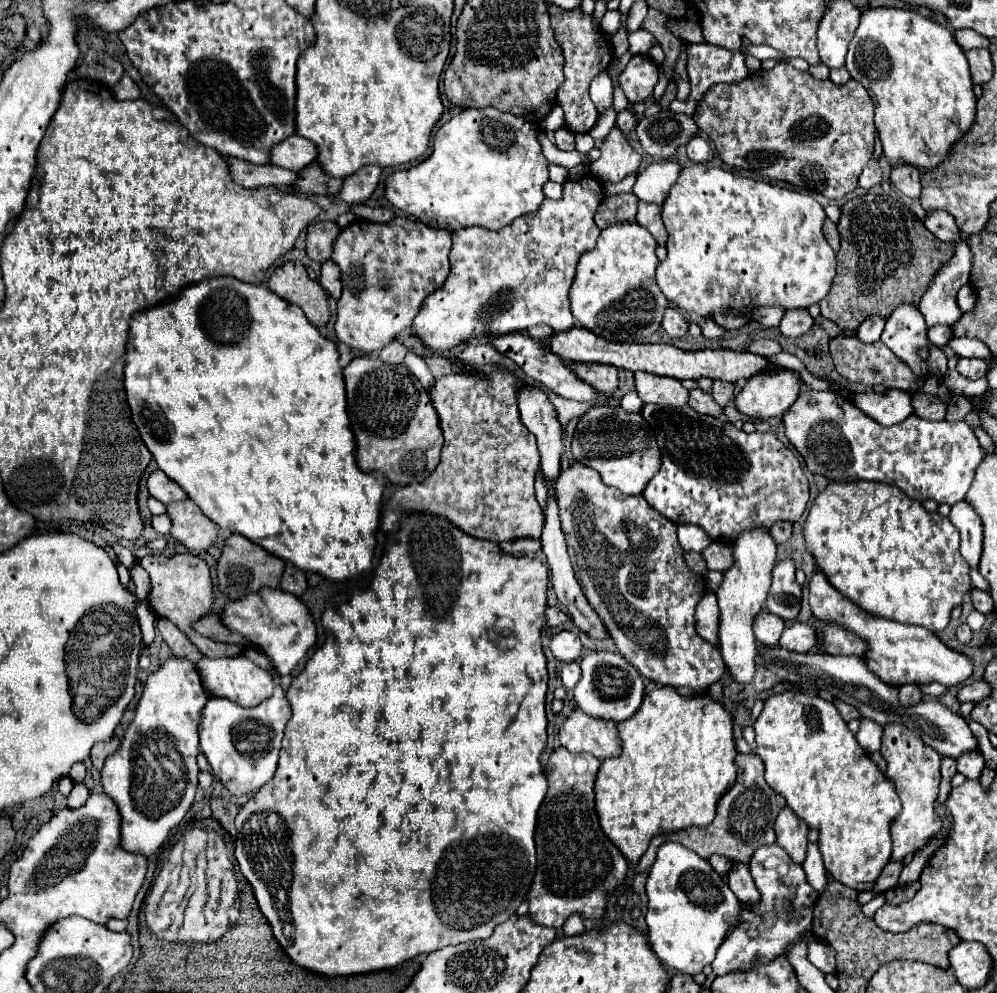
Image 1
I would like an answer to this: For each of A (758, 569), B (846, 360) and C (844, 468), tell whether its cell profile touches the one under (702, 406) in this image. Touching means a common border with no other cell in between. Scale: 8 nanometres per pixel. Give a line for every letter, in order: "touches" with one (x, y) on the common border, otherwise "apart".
A: apart
B: apart
C: apart

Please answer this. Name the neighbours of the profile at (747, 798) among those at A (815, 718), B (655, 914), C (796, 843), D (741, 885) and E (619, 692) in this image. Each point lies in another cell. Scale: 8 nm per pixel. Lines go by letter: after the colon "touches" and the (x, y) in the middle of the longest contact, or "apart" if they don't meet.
A: touches (768, 783)
B: touches (688, 847)
C: touches (774, 824)
D: touches (740, 862)
E: apart

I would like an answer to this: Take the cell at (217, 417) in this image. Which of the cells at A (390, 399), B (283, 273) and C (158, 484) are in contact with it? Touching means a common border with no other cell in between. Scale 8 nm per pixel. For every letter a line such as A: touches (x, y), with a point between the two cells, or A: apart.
A: touches (354, 434)
B: touches (296, 305)
C: touches (174, 481)

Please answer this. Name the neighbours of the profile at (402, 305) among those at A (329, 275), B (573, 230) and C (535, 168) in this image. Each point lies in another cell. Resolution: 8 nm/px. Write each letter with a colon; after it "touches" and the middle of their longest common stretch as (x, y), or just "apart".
A: touches (340, 277)
B: touches (437, 287)
C: touches (431, 225)

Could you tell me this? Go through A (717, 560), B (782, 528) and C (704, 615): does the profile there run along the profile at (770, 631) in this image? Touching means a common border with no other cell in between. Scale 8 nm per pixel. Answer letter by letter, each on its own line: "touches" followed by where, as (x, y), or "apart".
A: apart
B: apart
C: apart

